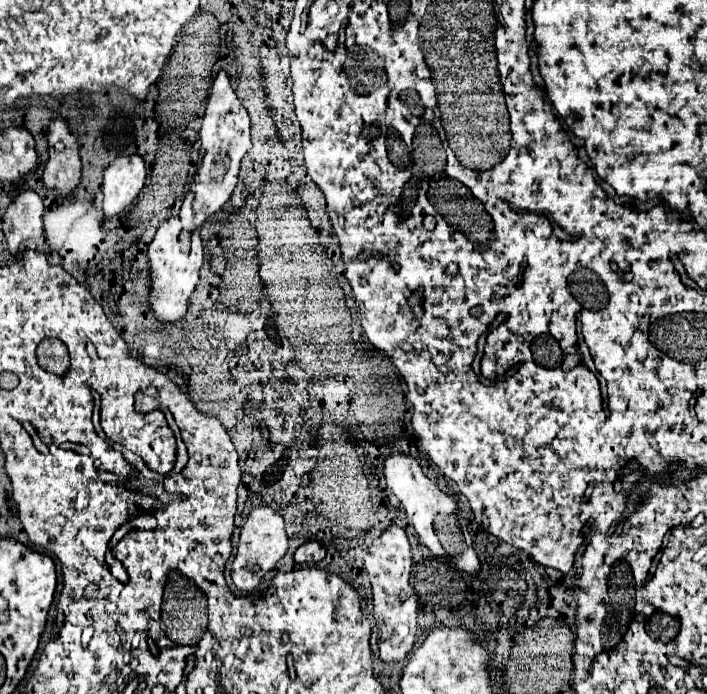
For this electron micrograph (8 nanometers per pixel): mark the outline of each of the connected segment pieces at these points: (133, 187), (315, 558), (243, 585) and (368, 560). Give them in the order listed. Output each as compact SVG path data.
M140 155L118 157L104 171L102 193L104 193L104 215L114 217L128 209L144 187L146 167Z
M308 541L296 549L296 563L318 563L326 557L326 549L318 541Z
M256 507L250 511L246 523L240 529L238 553L232 563L232 581L240 591L252 591L262 577L274 569L274 565L286 555L288 551L288 537L284 529L284 519L272 511L270 507Z
M390 525L384 529L384 533L370 545L368 555L364 557L364 567L368 571L372 589L374 589L374 619L378 621L380 629L380 659L390 661L402 661L416 637L416 615L418 615L418 597L414 587L410 585L410 573L412 573L412 553L410 543L406 537L406 531L398 525Z

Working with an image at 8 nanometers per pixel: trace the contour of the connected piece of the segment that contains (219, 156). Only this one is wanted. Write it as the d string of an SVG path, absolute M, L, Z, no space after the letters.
M220 71L212 83L208 105L206 105L206 115L202 121L200 129L200 139L202 139L202 149L206 149L202 163L196 169L194 181L190 185L190 191L182 203L180 209L180 219L186 231L198 229L204 225L204 221L216 213L222 203L226 203L238 183L238 169L244 153L252 147L250 143L250 119L242 103L238 101L236 93L230 87L230 77L226 71Z

